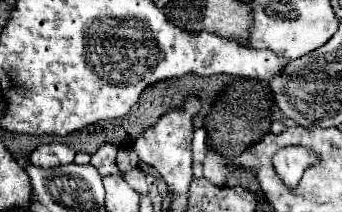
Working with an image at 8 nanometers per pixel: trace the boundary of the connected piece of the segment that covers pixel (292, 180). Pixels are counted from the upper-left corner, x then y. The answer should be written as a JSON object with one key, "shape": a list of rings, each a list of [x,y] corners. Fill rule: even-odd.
{"shape":[[[293,145],[293,147],[283,147],[275,153],[273,157],[273,169],[277,177],[287,185],[291,191],[297,189],[303,173],[317,163],[317,155],[313,149]]]}

